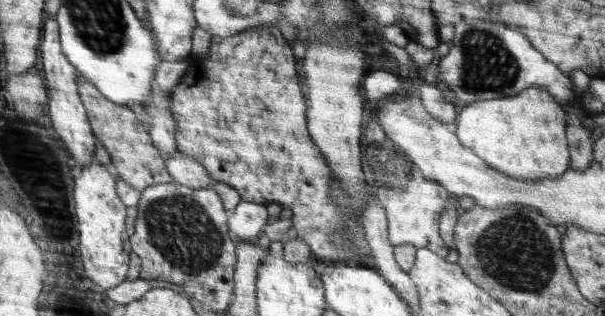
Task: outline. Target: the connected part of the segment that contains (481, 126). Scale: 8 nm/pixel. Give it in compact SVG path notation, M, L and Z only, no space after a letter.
M532 86L509 98L473 102L459 108L452 129L461 145L473 149L491 168L522 181L536 181L561 176L570 166L569 145L566 136L568 114L543 88Z

